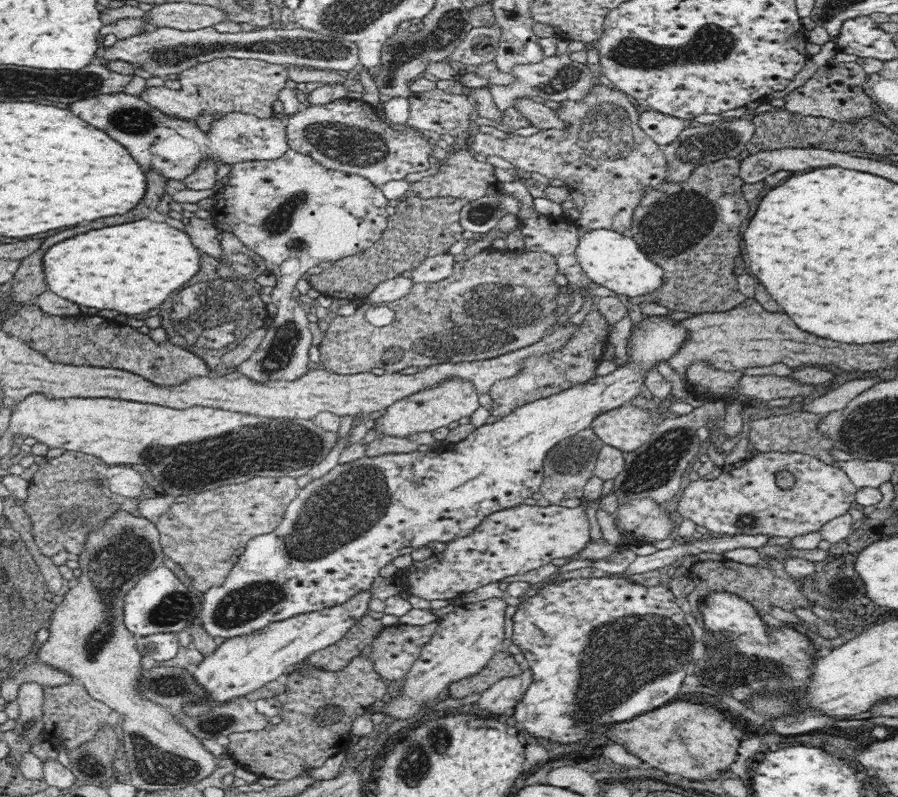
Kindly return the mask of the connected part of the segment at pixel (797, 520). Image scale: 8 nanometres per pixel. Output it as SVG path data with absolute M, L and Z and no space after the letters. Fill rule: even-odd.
M789 452L757 453L753 459L746 461L740 468L724 465L720 476L714 480L698 479L689 480L685 489L680 493L680 498L672 508L675 520L688 519L694 522L694 526L702 526L708 532L734 536L737 534L763 534L768 536L786 536L794 538L810 532L818 531L819 526L830 522L831 518L838 518L840 514L846 514L855 501L856 486L850 481L848 475L842 469L824 464L820 460L809 455ZM778 470L790 471L796 478L796 483L790 490L780 490L774 481L774 475Z

